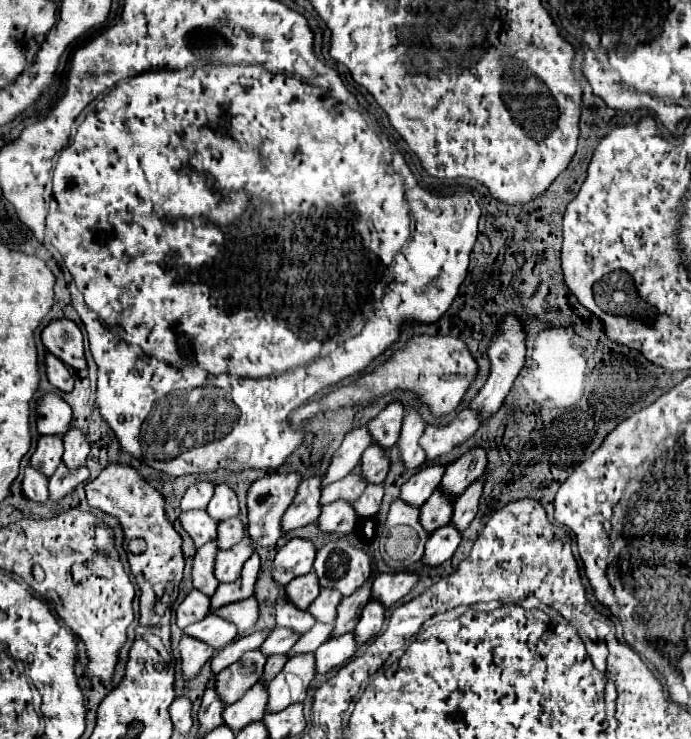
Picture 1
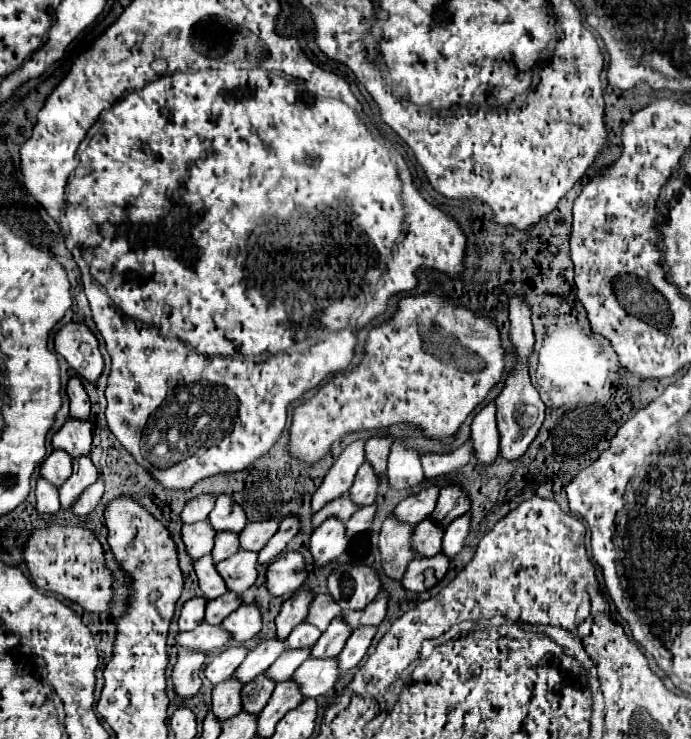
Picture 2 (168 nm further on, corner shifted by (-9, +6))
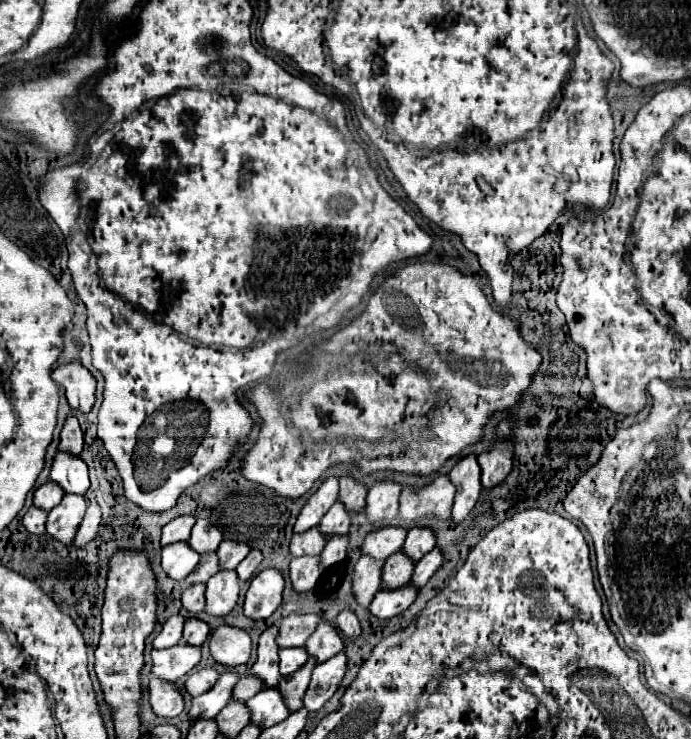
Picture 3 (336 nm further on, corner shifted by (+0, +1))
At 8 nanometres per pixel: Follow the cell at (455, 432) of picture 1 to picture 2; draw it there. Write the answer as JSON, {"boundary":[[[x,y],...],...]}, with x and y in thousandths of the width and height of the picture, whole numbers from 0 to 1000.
{"boundary":[[[683,594],[671,597],[663,608],[657,610],[643,610],[643,613],[614,613],[611,616],[611,632],[616,645],[634,645],[654,640],[666,632],[671,632],[680,621],[683,613]]]}

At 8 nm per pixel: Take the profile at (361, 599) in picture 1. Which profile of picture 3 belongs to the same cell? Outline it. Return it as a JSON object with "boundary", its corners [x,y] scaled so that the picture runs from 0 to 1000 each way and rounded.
{"boundary":[[[447,890],[444,901],[438,907],[433,907],[433,912],[424,912],[421,917],[407,917],[407,923],[404,923],[404,936],[407,936],[410,953],[421,966],[438,958],[438,942],[447,928],[447,915],[450,915],[453,904],[456,904],[456,896],[450,896],[450,890]]]}

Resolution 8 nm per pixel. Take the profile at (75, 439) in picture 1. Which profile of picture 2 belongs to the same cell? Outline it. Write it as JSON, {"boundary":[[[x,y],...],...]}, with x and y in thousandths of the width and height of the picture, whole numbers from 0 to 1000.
{"boundary":[[[130,616],[110,618],[110,624],[104,624],[104,643],[87,659],[90,689],[101,689],[104,678],[110,678],[116,664],[122,664],[139,648],[142,648],[142,637],[139,637]]]}

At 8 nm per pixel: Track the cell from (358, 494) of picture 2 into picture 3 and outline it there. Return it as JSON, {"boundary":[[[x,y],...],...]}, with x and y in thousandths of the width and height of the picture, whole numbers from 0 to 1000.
{"boundary":[[[485,679],[479,690],[467,698],[462,717],[465,717],[465,725],[476,731],[482,725],[499,725],[505,720],[505,709],[508,709],[508,696],[502,696],[493,679]]]}

